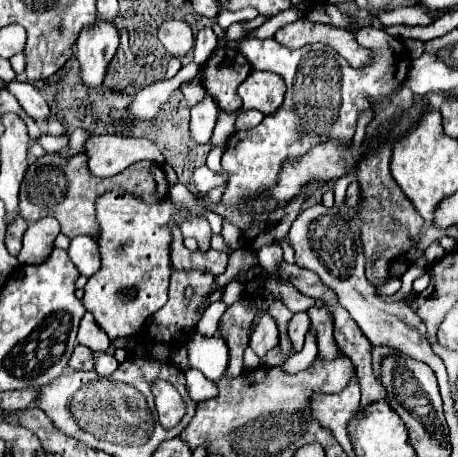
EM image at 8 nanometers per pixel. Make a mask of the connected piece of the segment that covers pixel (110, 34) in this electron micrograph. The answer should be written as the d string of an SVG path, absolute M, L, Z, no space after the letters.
M97 17L93 25L81 29L75 45L77 59L81 63L83 83L87 87L101 85L107 73L107 65L113 59L119 45L119 33L115 23Z

